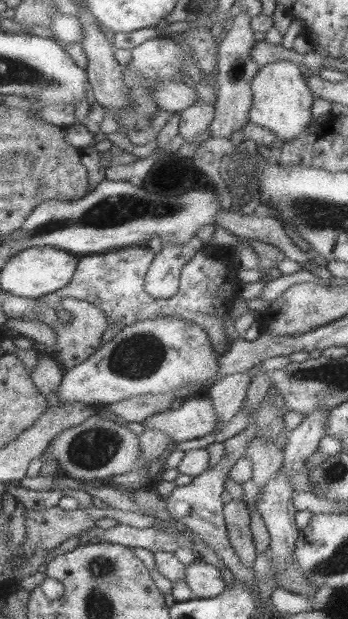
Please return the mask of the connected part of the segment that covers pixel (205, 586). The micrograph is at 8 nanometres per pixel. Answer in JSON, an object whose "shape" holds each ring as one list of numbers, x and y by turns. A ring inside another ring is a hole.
{"shape":[[202,559,186,565,183,576,185,584,192,591,190,599,212,598,224,591,220,570]]}

